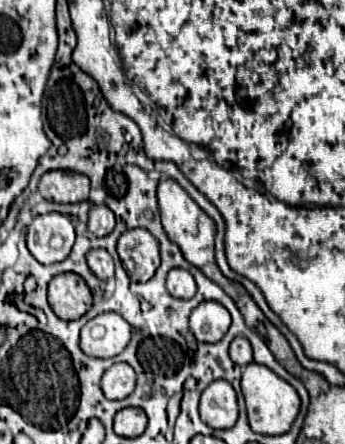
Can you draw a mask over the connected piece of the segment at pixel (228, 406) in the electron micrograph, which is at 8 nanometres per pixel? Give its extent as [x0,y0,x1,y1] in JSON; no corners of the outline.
[201,380,237,428]

